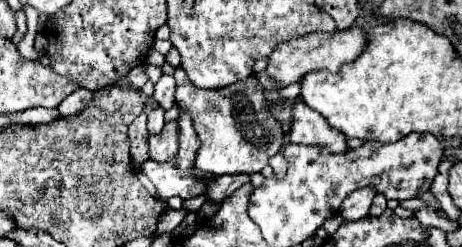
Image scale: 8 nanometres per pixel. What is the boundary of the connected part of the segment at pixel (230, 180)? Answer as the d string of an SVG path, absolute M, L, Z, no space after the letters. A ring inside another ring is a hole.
M221 175L217 179L207 181L207 197L209 201L221 201L227 199L233 191L237 191L241 185L249 183L249 175Z

